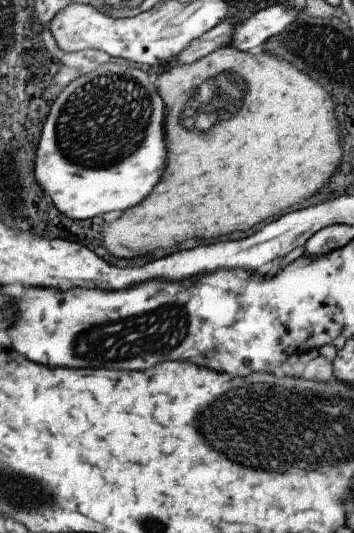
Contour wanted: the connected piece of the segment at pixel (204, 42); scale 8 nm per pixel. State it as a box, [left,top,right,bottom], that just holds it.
[175,20,235,65]

